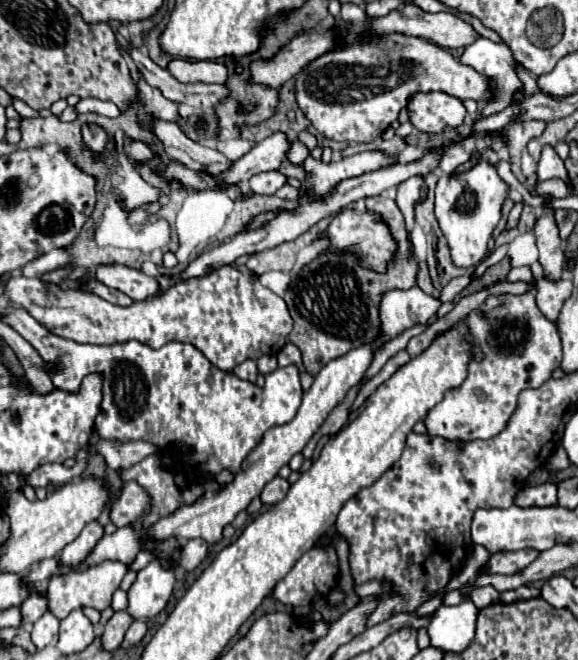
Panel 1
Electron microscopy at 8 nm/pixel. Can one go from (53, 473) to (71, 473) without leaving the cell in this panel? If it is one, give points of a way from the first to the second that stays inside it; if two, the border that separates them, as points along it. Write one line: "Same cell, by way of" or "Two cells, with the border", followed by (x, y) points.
Same cell, by way of (62, 474)

